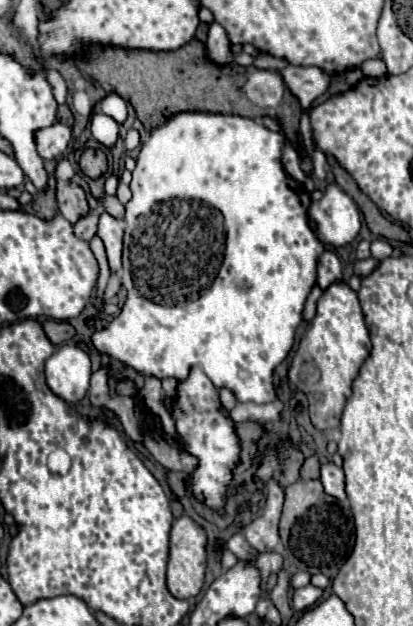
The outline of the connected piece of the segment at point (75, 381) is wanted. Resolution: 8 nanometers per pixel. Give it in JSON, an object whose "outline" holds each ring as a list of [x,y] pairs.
{"outline":[[[74,344],[60,346],[46,360],[46,384],[62,400],[80,402],[90,384],[90,356]]]}

